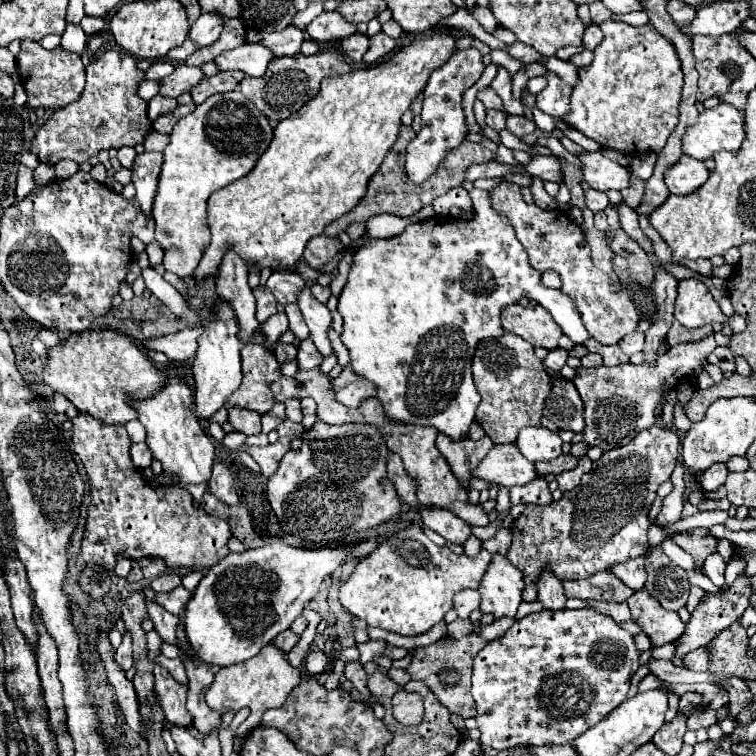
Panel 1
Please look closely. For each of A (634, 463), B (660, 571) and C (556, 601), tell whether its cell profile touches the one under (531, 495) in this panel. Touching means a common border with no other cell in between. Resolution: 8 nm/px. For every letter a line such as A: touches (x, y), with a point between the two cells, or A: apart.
A: touches (539, 504)
B: apart
C: apart

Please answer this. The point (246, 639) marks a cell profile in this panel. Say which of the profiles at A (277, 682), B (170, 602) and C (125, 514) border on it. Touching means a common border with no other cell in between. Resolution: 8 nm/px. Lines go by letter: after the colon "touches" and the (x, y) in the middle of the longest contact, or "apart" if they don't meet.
A: touches (245, 660)
B: touches (186, 603)
C: touches (217, 562)

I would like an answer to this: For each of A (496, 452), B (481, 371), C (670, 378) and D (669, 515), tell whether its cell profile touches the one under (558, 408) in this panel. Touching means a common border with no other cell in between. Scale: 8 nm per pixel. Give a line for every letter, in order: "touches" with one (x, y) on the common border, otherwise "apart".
A: apart
B: touches (547, 396)
C: touches (581, 403)
D: apart

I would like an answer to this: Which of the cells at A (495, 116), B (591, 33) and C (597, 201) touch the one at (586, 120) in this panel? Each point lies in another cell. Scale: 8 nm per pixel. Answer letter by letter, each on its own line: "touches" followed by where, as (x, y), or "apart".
A: apart
B: touches (602, 39)
C: apart

